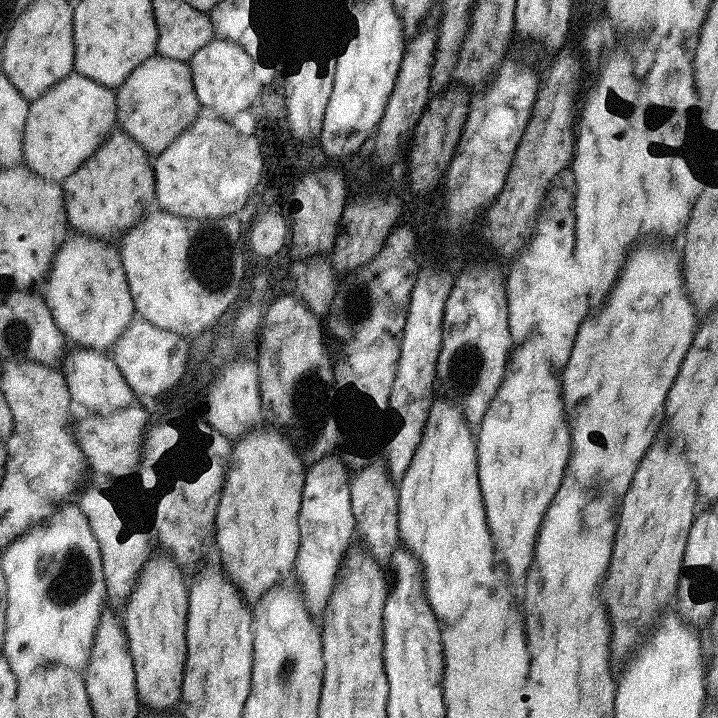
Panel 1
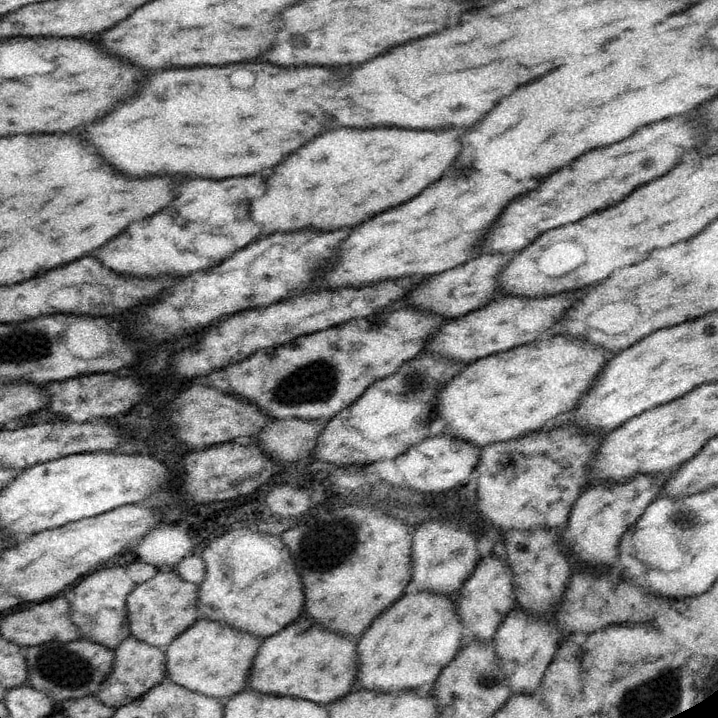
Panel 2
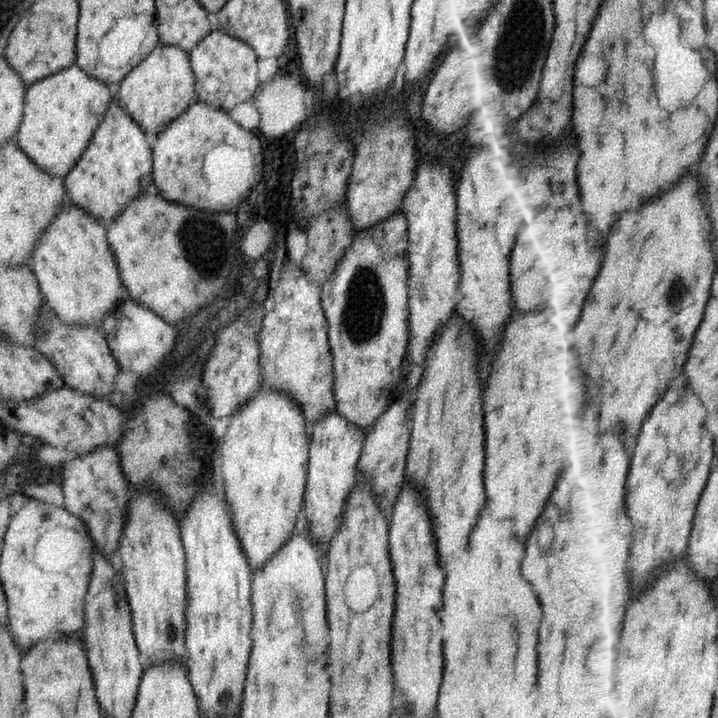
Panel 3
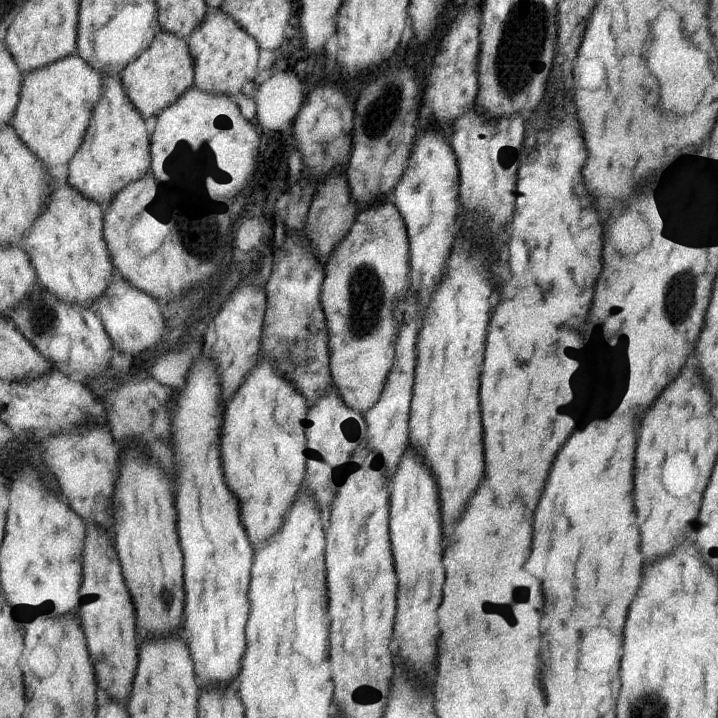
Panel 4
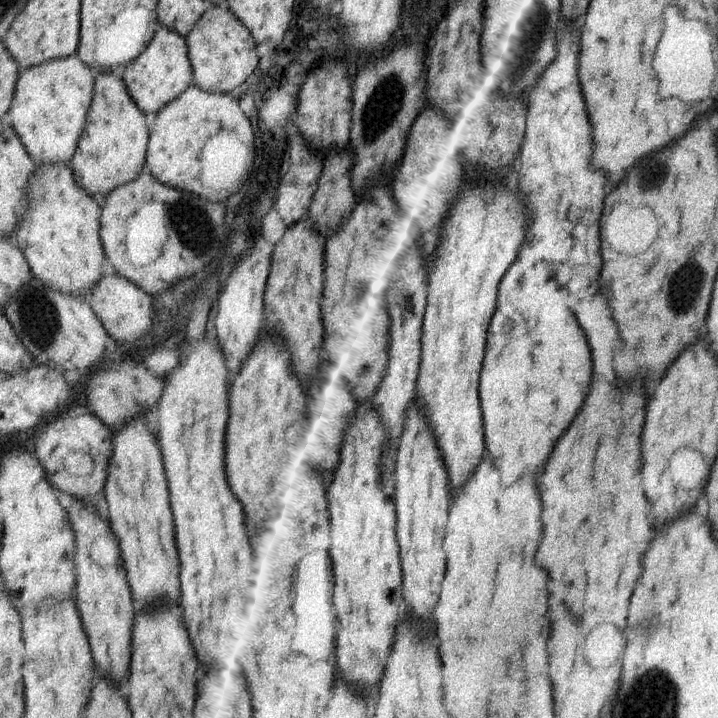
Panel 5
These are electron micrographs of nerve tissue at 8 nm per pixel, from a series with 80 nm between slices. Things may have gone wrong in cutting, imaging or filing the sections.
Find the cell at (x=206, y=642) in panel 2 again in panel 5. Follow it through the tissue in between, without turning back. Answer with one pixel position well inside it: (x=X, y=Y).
(x=165, y=70)

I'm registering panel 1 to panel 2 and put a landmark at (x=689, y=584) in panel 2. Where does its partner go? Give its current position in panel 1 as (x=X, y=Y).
(x=11, y=555)

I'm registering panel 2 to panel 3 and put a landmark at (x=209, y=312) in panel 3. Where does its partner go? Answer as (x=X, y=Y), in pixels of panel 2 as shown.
(x=379, y=517)

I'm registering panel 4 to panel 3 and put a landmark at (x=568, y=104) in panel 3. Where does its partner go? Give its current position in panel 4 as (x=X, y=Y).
(x=569, y=109)

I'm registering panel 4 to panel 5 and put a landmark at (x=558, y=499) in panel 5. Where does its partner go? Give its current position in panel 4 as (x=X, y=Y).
(x=556, y=504)

